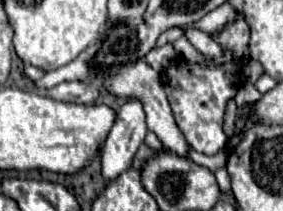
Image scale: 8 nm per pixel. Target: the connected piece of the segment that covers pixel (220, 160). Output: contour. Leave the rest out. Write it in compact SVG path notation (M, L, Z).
M191 149L191 159L193 159L197 165L203 165L205 169L209 169L211 173L215 173L219 167L225 167L225 163L227 163L225 151L219 151L217 155L203 155L203 153L197 153L197 151Z

